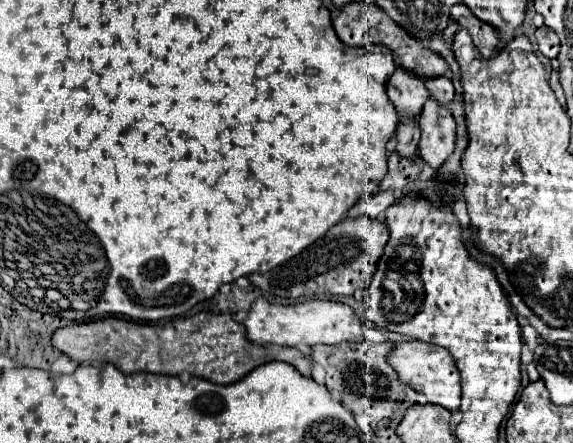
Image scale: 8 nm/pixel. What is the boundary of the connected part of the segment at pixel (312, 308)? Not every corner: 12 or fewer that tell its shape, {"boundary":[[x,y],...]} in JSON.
{"boundary":[[252,301],[242,323],[256,345],[312,347],[364,339],[342,303]]}

